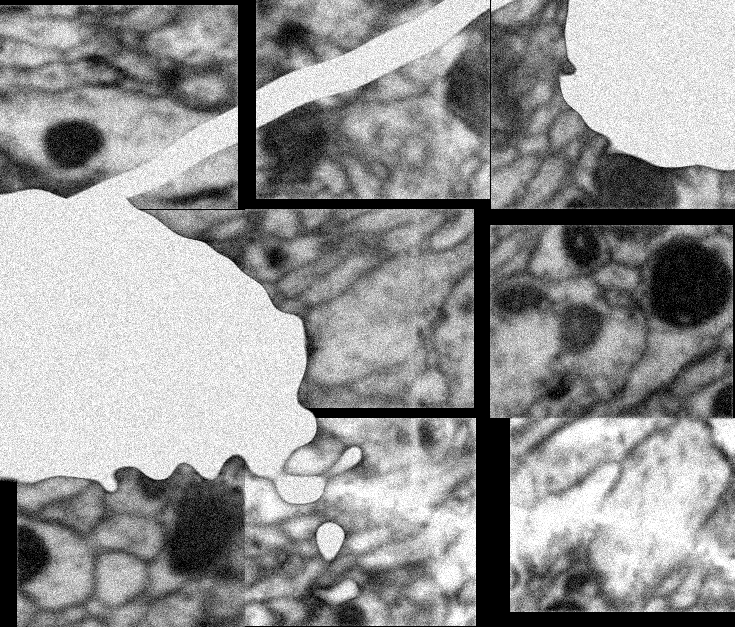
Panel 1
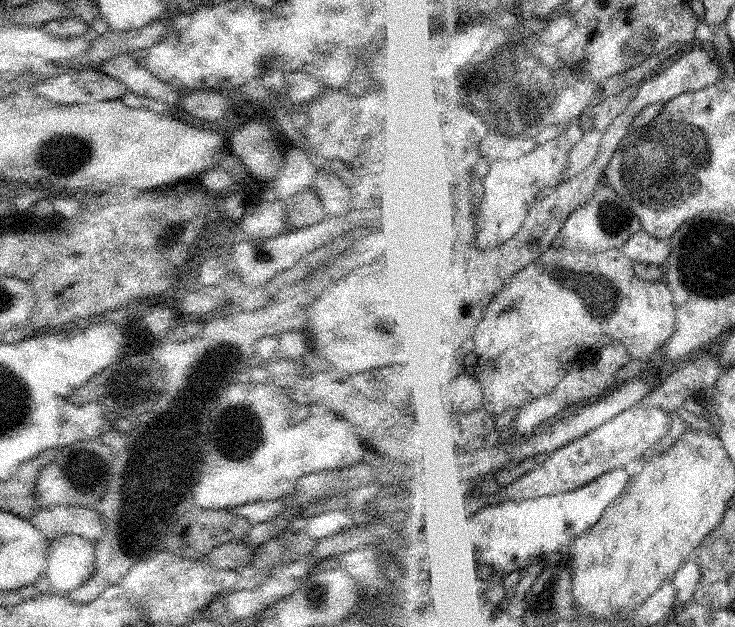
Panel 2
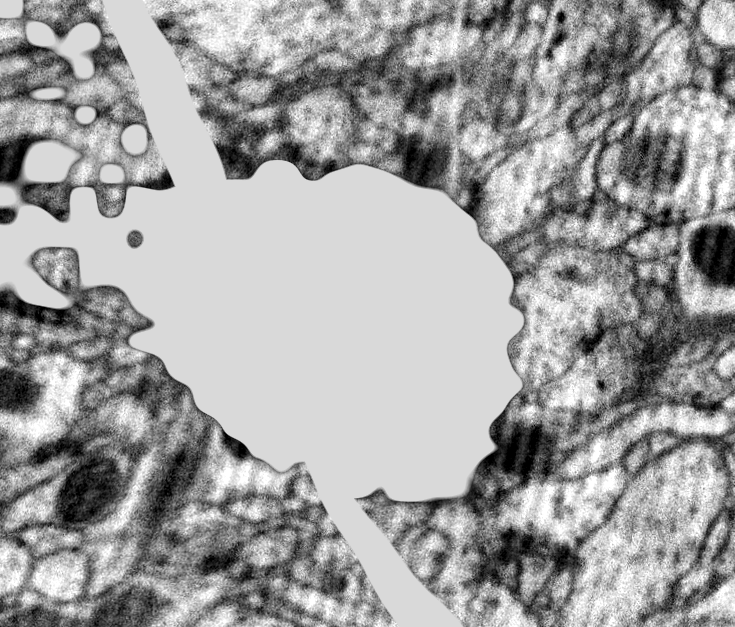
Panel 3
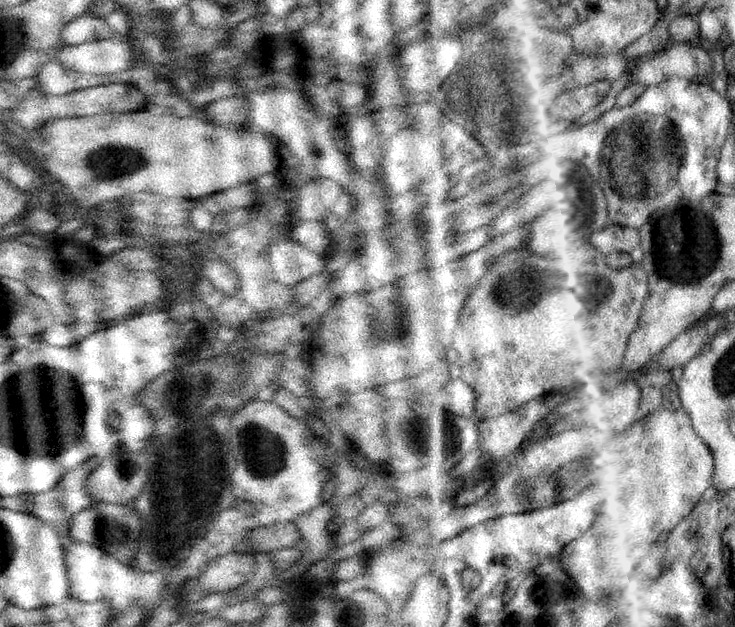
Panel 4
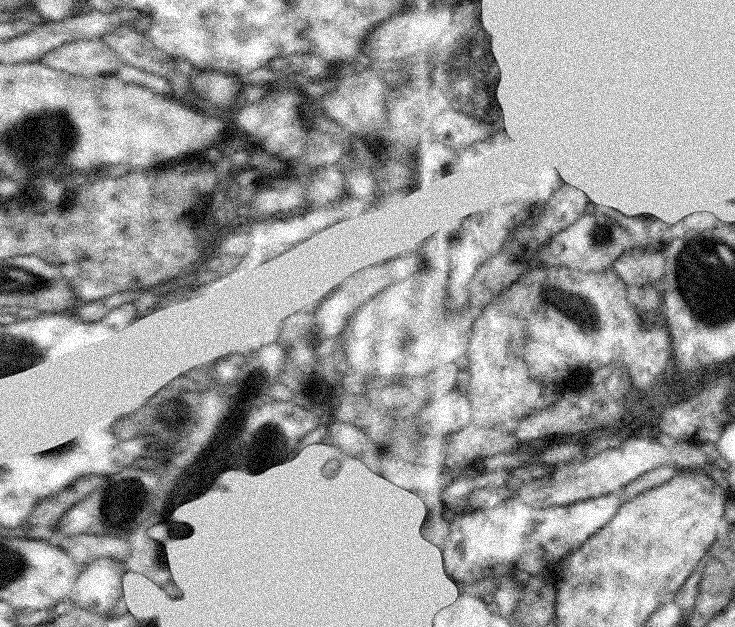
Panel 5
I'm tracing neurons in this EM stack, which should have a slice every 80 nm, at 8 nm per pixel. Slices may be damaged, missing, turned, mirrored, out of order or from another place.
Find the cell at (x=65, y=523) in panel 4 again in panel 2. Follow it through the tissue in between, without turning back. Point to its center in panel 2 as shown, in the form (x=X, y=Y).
(x=16, y=497)

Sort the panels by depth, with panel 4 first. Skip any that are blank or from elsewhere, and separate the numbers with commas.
4, 1, 2, 5, 3

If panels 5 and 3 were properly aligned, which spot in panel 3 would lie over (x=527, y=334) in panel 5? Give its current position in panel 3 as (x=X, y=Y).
(x=537, y=308)

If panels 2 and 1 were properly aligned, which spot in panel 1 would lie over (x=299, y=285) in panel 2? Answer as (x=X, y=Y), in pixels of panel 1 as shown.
(x=307, y=289)

